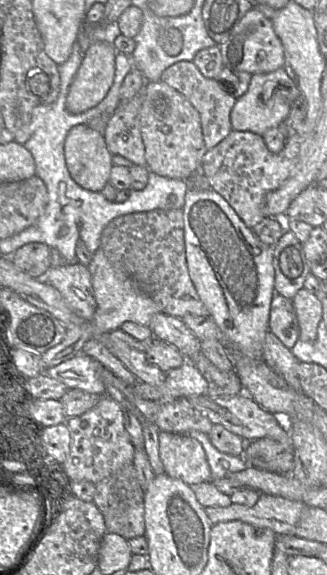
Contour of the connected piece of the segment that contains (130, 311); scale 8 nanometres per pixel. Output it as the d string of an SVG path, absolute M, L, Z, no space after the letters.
M101 248L93 254L88 270L97 303L96 311L90 320L68 327L64 339L41 355L44 371L81 353L83 345L89 339L110 333L120 328L121 324L126 321L148 326L151 317L160 312L158 305L140 292L130 277L108 260Z

